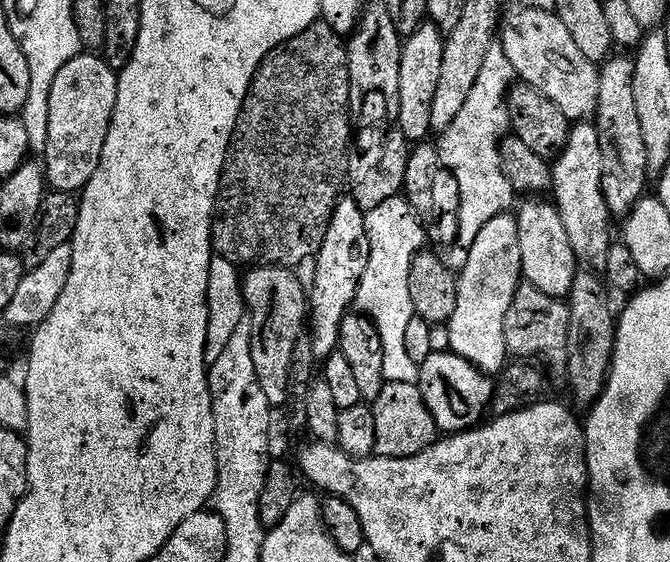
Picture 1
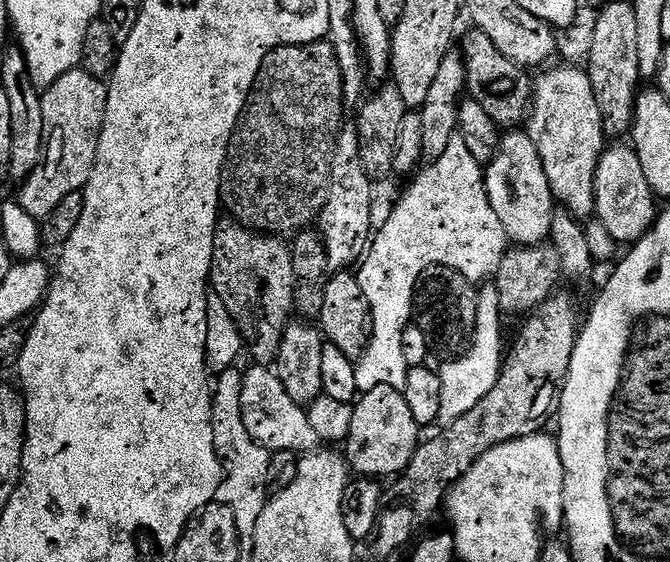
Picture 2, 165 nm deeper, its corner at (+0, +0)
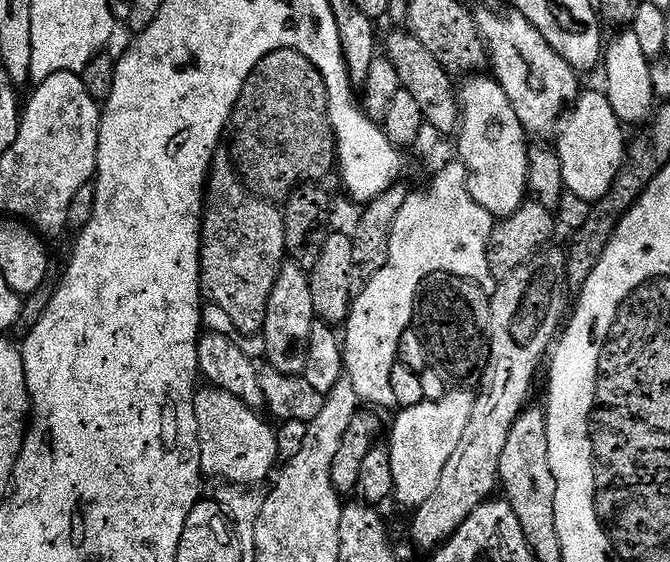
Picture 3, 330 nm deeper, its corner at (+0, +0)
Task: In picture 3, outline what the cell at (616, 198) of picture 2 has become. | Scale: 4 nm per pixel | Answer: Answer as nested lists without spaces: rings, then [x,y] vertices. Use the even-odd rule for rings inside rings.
[[[581,91],[580,97],[575,104],[569,107],[566,115],[558,125],[558,137],[560,141],[555,141],[556,153],[562,162],[562,178],[564,187],[569,193],[572,192],[580,200],[595,202],[603,198],[614,186],[614,178],[618,178],[618,170],[624,165],[624,153],[626,151],[626,135],[624,136],[625,125],[614,114],[614,106],[610,106],[607,95],[603,91],[588,92]]]

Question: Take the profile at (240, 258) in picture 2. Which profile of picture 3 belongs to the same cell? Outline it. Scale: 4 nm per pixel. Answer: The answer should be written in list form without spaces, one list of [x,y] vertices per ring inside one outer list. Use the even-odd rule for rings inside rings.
[[[217,158],[212,162],[212,171],[208,174],[208,183],[204,194],[204,225],[200,228],[200,290],[211,303],[222,306],[234,322],[237,333],[244,338],[256,338],[263,333],[266,322],[266,306],[270,302],[270,294],[274,290],[274,282],[278,282],[278,274],[286,263],[288,243],[286,242],[286,230],[284,229],[284,213],[273,201],[251,191],[240,175],[237,165],[231,159]]]

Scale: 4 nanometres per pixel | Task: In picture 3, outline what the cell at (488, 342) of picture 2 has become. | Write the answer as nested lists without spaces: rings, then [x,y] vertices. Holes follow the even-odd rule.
[[[450,390],[445,396],[425,398],[418,406],[400,408],[395,413],[392,444],[387,445],[390,466],[394,466],[395,503],[407,510],[415,510],[434,494],[438,478],[442,478],[442,469],[446,462],[450,462],[450,454],[458,450],[458,442],[462,442],[466,422],[470,422],[470,414],[476,405],[473,393],[468,392],[471,391]]]

